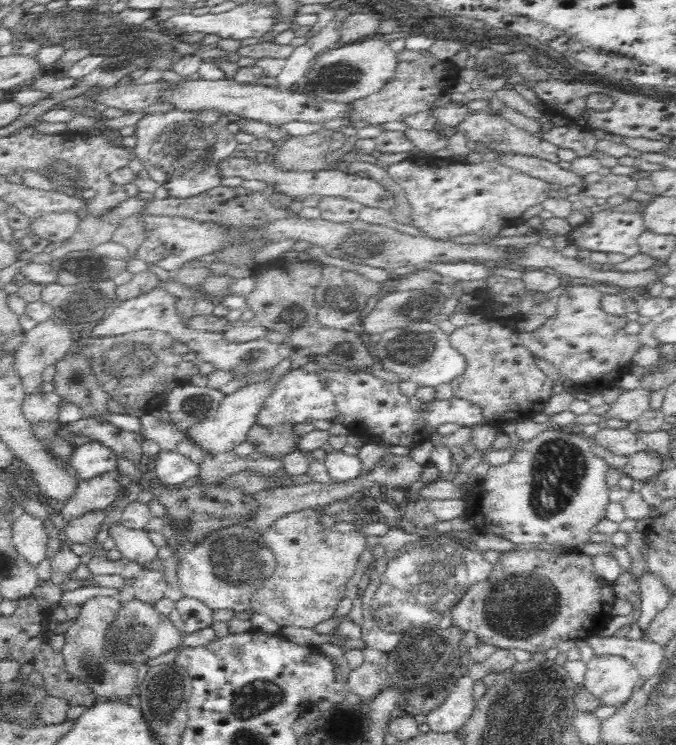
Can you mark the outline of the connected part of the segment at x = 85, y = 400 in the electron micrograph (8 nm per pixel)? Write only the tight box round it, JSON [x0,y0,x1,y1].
[53,352,110,422]

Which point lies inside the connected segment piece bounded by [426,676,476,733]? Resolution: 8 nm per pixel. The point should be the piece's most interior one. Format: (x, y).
(455, 712)

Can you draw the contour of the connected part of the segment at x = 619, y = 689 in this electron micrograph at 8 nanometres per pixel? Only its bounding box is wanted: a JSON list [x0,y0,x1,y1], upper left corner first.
[585,654,640,707]

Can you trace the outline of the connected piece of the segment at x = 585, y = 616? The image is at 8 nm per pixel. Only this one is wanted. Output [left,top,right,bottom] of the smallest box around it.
[445,547,616,652]

